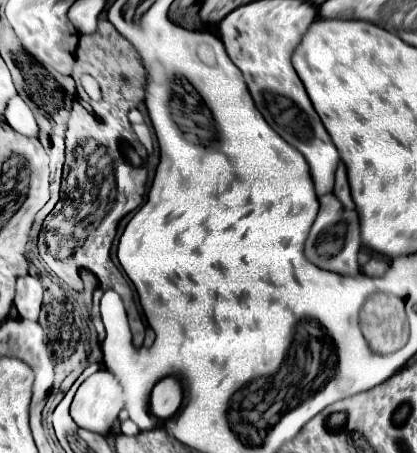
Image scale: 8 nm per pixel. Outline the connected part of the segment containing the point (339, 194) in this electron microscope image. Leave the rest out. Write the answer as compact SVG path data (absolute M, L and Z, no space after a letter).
M339 163L339 169L337 169L337 179L335 179L335 189L333 189L335 197L343 203L343 207L347 209L355 209L355 203L351 199L351 193L349 193L349 183L347 183L347 171L345 171L345 165Z

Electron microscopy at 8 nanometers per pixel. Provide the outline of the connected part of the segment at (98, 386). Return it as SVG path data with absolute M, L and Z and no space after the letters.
M105 369L87 377L71 403L73 421L101 435L107 435L123 409L123 391L115 377Z

